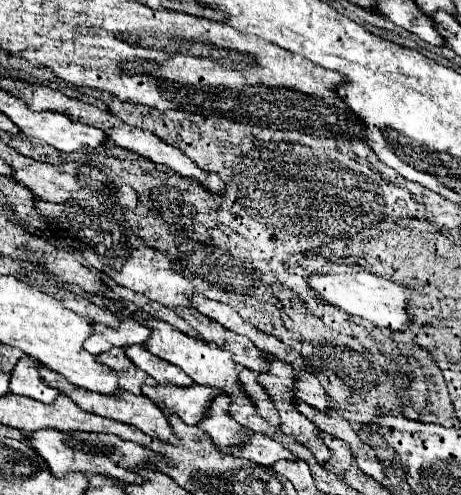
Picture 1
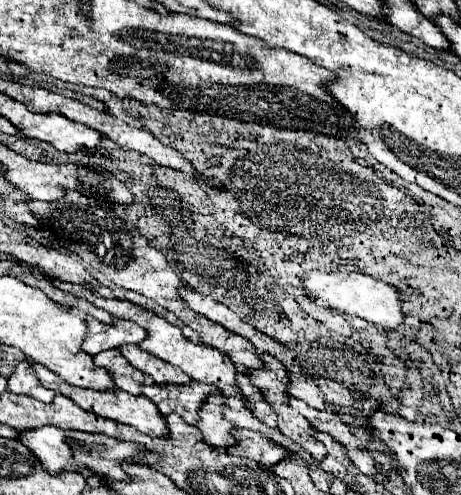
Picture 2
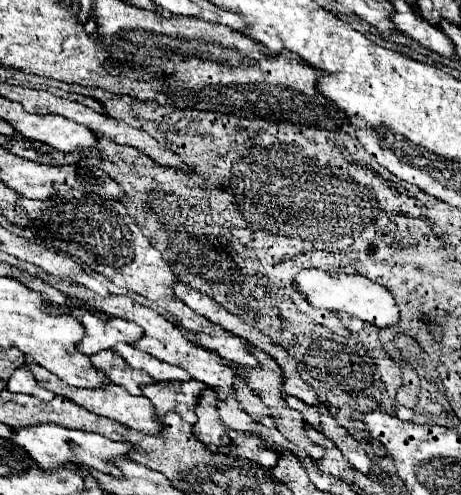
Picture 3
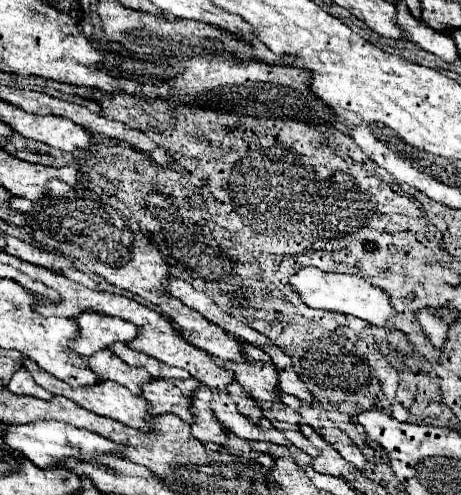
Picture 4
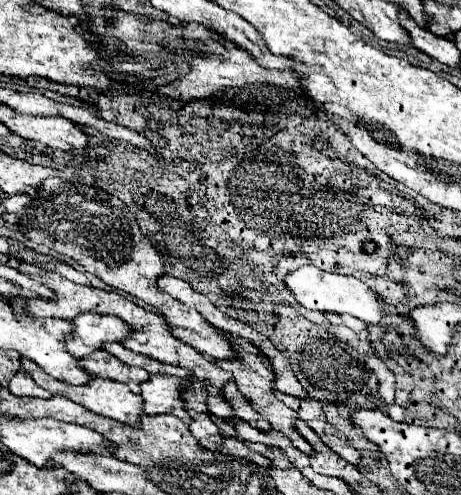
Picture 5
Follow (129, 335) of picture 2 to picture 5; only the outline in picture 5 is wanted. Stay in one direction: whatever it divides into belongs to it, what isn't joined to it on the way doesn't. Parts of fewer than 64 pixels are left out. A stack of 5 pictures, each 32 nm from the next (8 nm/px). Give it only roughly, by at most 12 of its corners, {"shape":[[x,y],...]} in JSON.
{"shape":[[86,312],[72,320],[66,348],[84,358],[130,328],[118,316]]}

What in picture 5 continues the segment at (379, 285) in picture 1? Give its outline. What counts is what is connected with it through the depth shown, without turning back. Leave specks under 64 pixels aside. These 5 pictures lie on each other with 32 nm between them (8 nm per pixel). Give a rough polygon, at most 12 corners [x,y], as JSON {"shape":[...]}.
{"shape":[[302,266],[284,286],[308,310],[380,324],[388,306],[354,276]]}

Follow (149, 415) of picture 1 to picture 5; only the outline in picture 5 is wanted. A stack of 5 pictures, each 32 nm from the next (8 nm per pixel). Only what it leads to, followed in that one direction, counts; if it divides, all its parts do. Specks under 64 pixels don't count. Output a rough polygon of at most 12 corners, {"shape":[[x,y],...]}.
{"shape":[[20,358],[50,394],[124,424],[136,424],[142,398],[122,382],[92,378],[72,386]]}

